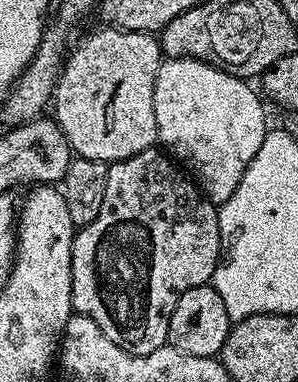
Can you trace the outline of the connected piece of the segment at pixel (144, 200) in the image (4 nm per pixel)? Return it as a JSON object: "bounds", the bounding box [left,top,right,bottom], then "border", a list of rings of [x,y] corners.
{"bounds":[71,148,223,357],"border":[[[160,148],[145,149],[139,155],[112,162],[107,171],[103,207],[99,207],[95,223],[80,226],[73,236],[71,299],[74,314],[89,317],[111,343],[136,357],[151,355],[151,351],[164,347],[169,339],[171,311],[175,311],[179,295],[196,285],[210,284],[217,262],[221,260],[223,250],[217,211],[218,206],[208,201],[182,172],[178,162]]]}

